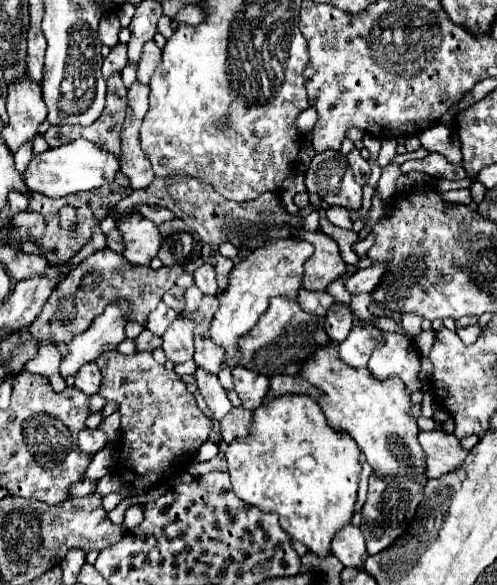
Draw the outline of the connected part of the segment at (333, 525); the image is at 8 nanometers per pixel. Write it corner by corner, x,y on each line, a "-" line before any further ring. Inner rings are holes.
286,394
274,398
268,406
256,408
248,430
250,434
246,438
232,442
226,450
234,494
260,510
276,512
280,516
280,526
292,540
302,542
310,552
322,558
330,556
330,542
334,534
342,526
350,524
354,514
358,474
362,470
358,462
358,444
348,434
332,430
318,402
302,394

